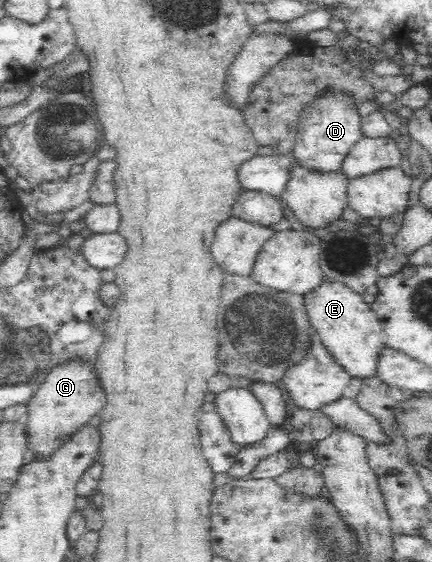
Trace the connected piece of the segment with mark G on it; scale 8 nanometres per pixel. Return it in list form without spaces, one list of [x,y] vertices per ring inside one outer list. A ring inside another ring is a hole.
[[[72,356],[64,362],[54,364],[28,403],[26,418],[32,434],[28,457],[36,453],[38,456],[49,453],[60,437],[68,436],[70,432],[88,424],[91,418],[100,414],[106,402],[107,395],[99,378],[99,371],[87,356]]]

